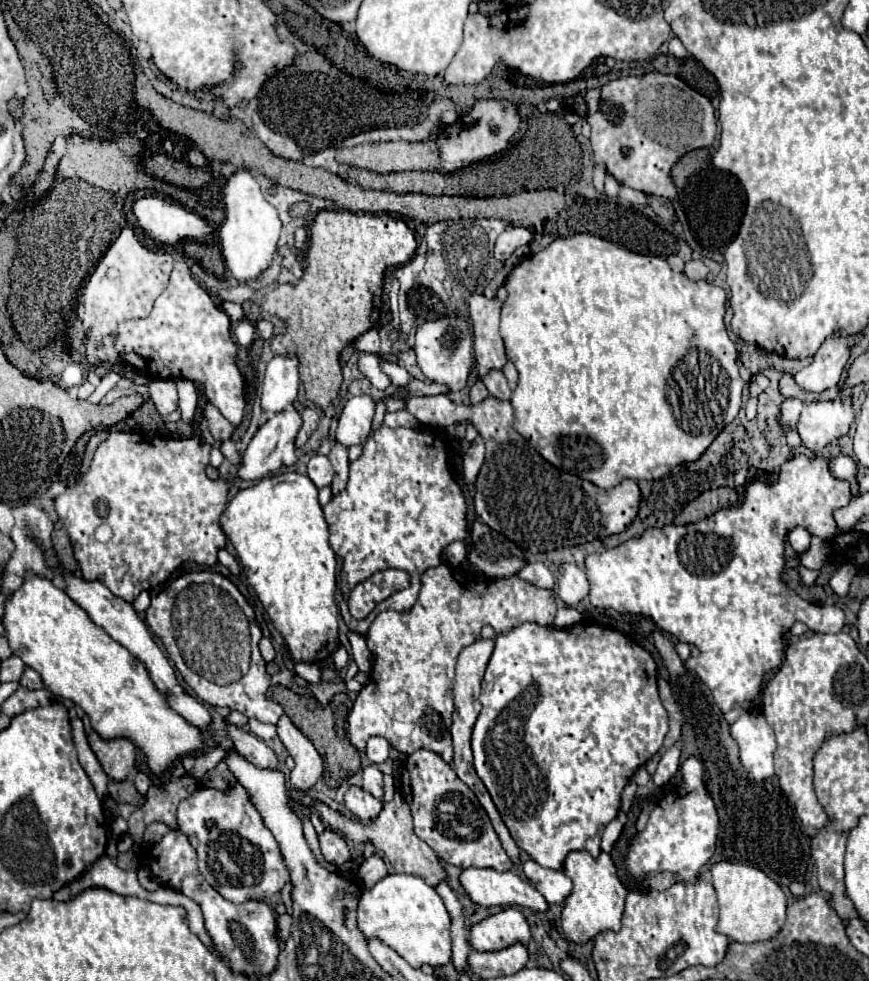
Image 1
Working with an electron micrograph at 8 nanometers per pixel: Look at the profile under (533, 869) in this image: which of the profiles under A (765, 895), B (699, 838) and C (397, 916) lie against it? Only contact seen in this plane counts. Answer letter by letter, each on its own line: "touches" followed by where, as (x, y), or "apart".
A: apart
B: apart
C: apart

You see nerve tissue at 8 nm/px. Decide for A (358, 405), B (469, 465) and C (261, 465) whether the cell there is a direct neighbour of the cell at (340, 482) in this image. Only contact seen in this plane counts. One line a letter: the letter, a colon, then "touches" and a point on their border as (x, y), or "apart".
A: touches (341, 444)
B: apart
C: apart

